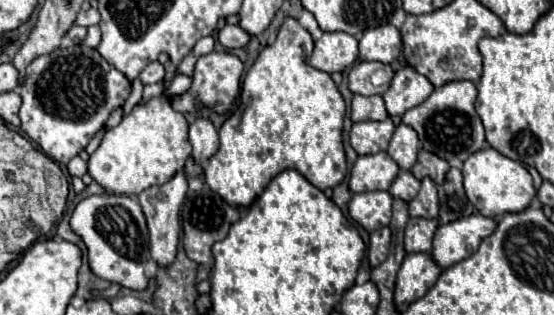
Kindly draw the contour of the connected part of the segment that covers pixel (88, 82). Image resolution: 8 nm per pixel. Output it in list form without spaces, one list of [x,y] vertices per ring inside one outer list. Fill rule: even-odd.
[[[75,44],[53,50],[27,66],[27,76],[21,86],[21,130],[55,162],[67,164],[89,144],[109,114],[125,104],[129,92],[131,82],[109,66],[95,48]]]

